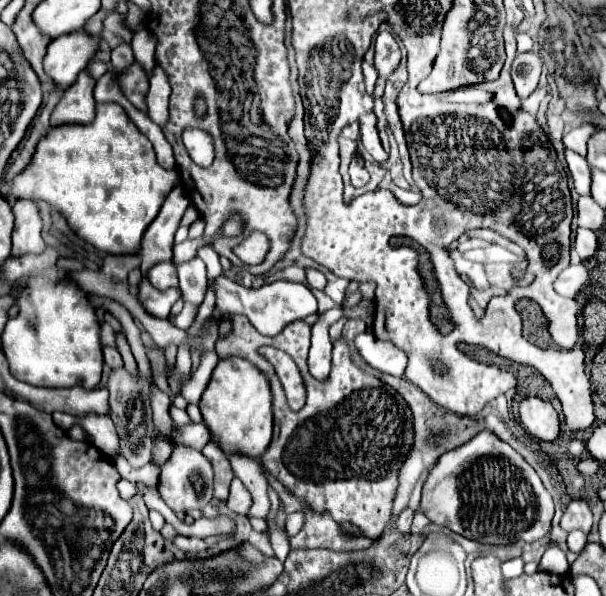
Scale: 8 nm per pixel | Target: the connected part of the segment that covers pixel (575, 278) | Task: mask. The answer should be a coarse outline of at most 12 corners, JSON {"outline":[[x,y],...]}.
{"outline":[[582,260],[556,278],[554,290],[574,298],[590,280]]}

